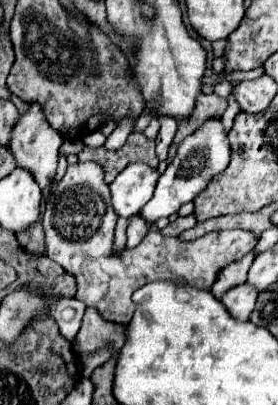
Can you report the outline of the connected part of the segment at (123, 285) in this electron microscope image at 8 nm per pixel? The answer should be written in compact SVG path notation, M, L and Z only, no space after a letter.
M75 163L67 167L65 177L57 185L53 199L45 203L43 231L45 251L67 273L77 279L77 299L87 307L95 307L103 319L129 323L135 313L131 295L149 281L175 281L209 291L217 281L219 271L235 261L241 261L257 245L251 231L211 231L195 241L179 241L163 237L159 231L149 231L135 249L113 251L113 221L117 215L111 207L109 187L103 181L103 169L97 163Z

